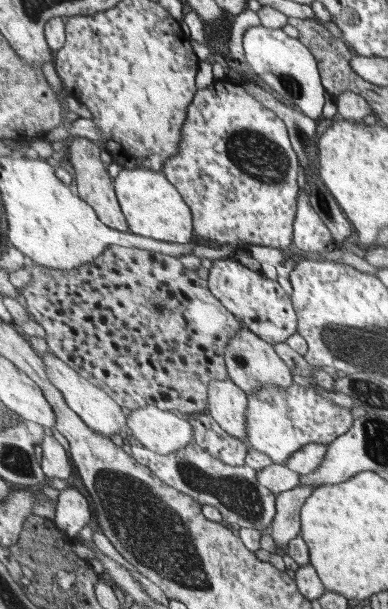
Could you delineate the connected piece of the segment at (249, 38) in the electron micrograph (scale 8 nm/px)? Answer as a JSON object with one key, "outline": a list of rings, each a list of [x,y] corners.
{"outline":[[[262,24],[249,27],[243,34],[243,47],[251,71],[260,77],[282,98],[299,107],[306,115],[319,121],[326,105],[326,89],[320,79],[318,63],[312,50],[300,41],[290,37],[282,28],[264,27]]]}

